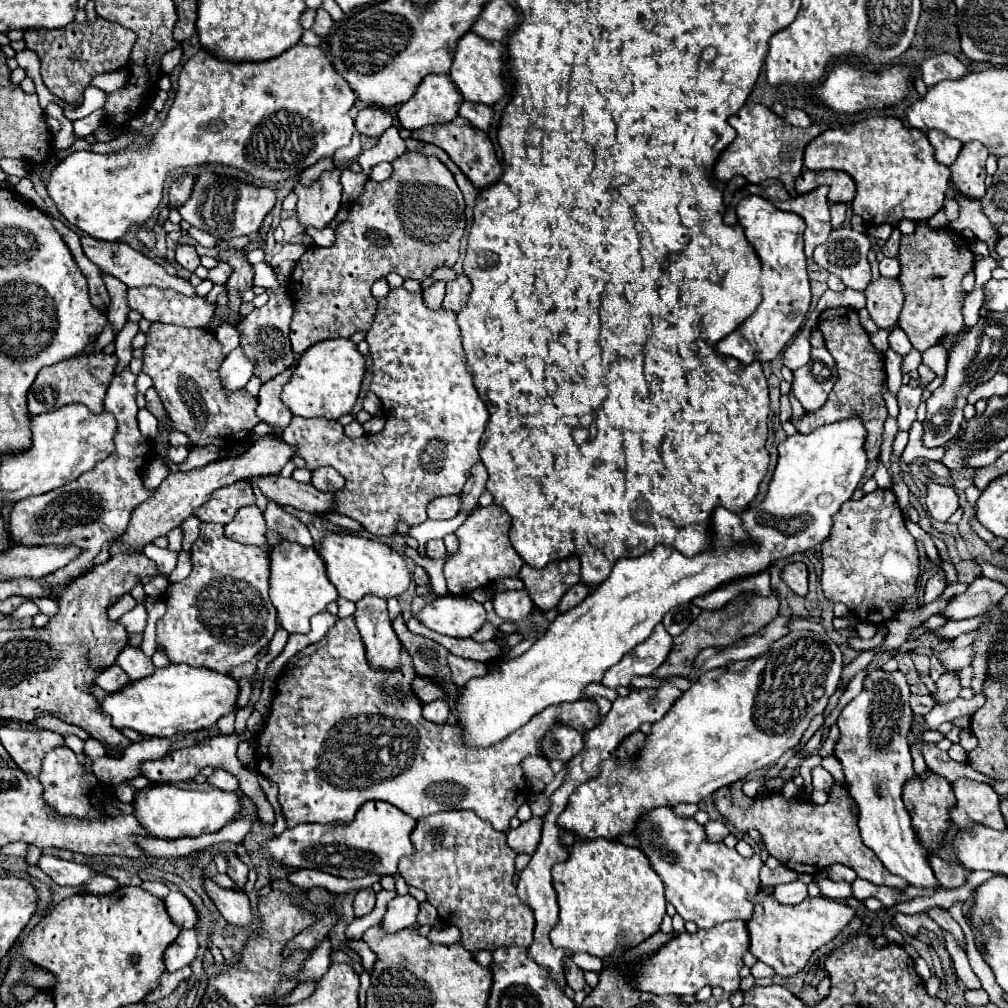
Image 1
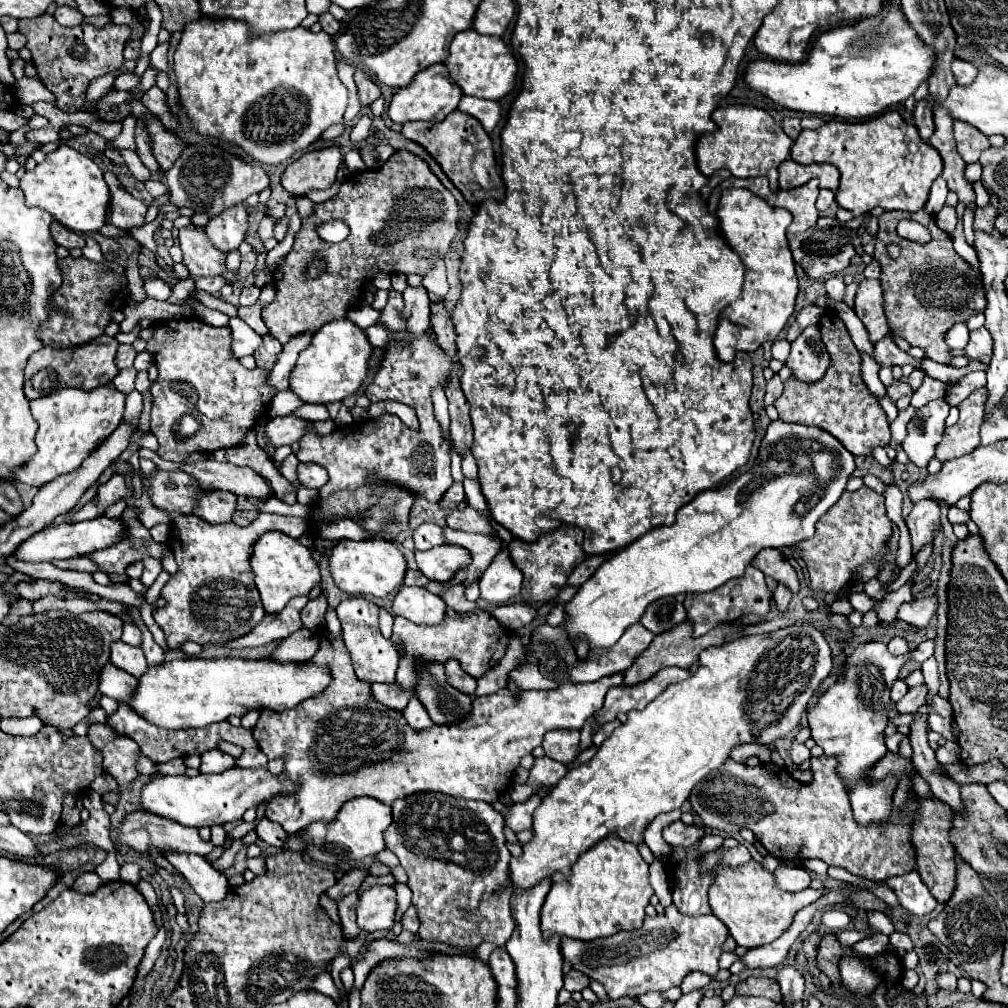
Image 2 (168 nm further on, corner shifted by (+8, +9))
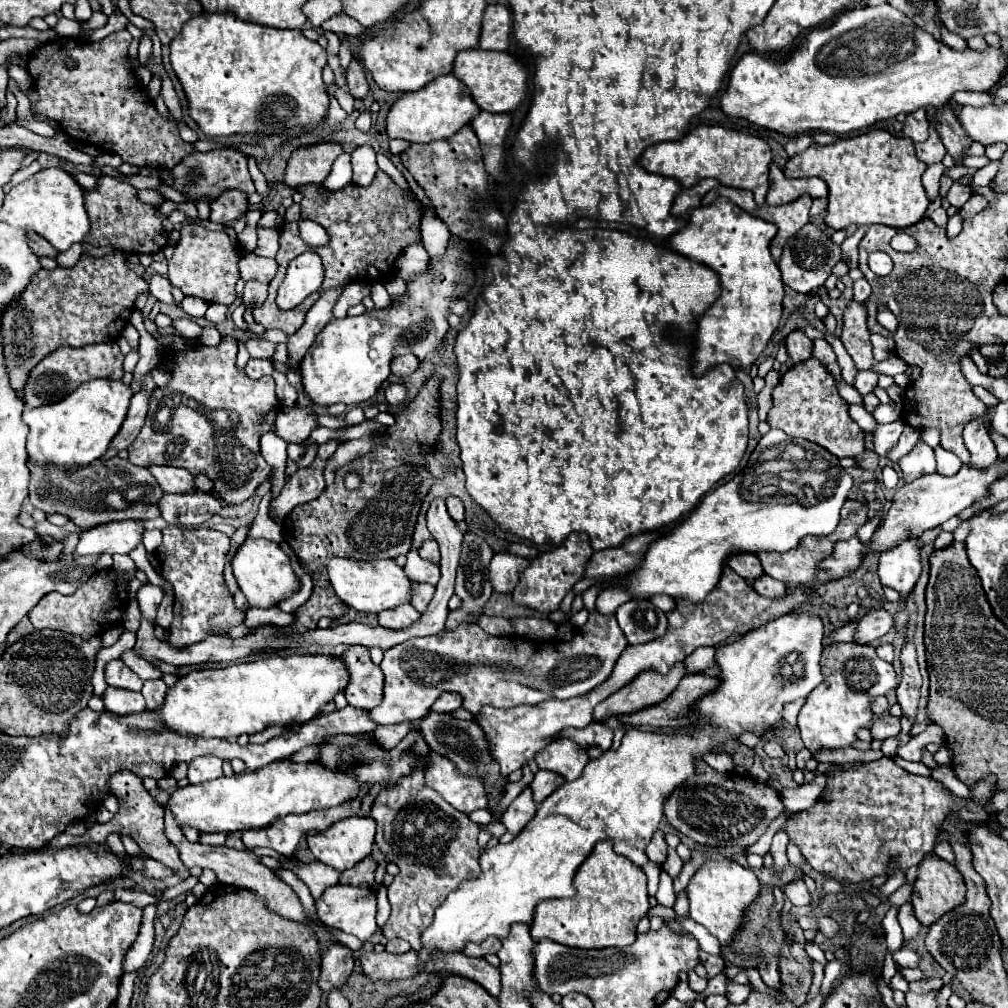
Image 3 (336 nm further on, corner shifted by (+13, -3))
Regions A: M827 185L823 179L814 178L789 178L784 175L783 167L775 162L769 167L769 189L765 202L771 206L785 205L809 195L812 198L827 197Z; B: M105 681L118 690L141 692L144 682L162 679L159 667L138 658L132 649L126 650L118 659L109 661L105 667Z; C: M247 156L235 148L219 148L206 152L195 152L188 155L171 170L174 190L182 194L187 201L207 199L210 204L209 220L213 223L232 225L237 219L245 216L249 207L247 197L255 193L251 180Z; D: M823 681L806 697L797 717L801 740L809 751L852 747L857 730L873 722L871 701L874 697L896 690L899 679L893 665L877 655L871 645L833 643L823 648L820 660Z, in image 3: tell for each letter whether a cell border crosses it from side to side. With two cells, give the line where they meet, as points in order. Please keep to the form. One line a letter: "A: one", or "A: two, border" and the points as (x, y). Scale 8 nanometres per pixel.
A: one
B: two, border (120, 658), (132, 670), (143, 682)
C: two, border (248, 195), (241, 190), (227, 189), (223, 190), (209, 203)
D: one

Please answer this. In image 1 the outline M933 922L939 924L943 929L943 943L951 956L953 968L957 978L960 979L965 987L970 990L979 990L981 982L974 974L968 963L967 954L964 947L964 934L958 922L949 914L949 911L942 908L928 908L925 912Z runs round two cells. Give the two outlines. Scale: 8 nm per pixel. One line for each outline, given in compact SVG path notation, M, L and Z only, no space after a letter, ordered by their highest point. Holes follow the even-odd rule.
M928 908L925 912L925 915L928 916L933 922L939 924L941 929L950 932L951 935L957 939L961 947L965 947L964 943L964 934L961 926L958 925L958 922L949 914L949 911L943 910L942 908Z
M943 930L942 942L945 944L945 947L951 956L952 966L957 978L965 984L967 989L979 990L979 988L981 988L981 982L968 963L969 961L968 958L966 958L967 954L965 949L961 947L957 939L946 930Z

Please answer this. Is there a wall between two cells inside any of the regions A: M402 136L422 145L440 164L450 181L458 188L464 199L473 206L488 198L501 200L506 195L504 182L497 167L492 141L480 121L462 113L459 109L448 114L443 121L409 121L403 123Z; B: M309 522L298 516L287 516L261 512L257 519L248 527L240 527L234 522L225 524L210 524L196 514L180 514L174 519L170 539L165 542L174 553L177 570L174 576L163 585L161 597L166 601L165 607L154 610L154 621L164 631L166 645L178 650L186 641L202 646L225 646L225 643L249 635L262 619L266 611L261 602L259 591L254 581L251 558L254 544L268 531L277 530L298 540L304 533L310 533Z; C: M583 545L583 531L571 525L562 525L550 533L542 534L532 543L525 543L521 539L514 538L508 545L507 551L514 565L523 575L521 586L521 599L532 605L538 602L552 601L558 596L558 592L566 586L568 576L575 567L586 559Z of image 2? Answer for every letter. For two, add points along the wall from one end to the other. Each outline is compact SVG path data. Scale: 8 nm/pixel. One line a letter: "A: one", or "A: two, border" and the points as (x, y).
A: one
B: one
C: one

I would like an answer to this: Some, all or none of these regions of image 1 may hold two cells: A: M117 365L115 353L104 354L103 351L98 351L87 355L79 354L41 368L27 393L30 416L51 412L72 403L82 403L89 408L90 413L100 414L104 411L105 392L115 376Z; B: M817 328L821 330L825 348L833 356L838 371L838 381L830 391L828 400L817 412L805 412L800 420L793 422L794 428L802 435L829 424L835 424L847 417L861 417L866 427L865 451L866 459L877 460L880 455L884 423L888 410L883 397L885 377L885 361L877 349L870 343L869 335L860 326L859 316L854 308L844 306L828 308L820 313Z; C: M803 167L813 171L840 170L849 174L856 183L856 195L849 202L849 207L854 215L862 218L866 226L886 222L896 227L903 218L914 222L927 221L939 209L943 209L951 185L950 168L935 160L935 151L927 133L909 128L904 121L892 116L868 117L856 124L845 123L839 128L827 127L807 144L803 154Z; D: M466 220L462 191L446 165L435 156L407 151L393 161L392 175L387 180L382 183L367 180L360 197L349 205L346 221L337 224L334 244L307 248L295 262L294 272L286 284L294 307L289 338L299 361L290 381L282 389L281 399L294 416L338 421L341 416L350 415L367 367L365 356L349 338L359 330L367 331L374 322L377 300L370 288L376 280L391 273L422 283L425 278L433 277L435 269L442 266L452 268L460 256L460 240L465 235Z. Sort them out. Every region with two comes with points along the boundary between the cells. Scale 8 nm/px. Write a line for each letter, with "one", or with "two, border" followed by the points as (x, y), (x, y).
A: one
B: one
C: one
D: two, border (348, 338), (332, 337), (322, 339), (310, 345), (298, 356)

